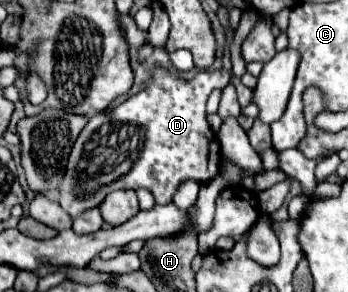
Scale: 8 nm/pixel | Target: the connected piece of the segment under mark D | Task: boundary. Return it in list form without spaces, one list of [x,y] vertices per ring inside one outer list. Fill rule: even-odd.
[[[154,66],[150,70],[150,80],[144,90],[130,96],[126,102],[116,106],[110,112],[100,112],[88,120],[84,130],[80,132],[78,140],[72,146],[68,156],[64,178],[58,186],[58,202],[60,206],[72,216],[78,218],[82,212],[90,208],[98,208],[102,200],[122,188],[146,188],[154,194],[158,204],[170,204],[176,188],[186,182],[194,180],[198,184],[210,182],[214,176],[220,174],[222,168],[222,154],[220,142],[206,122],[206,100],[214,88],[228,86],[228,72],[226,70],[200,70],[192,80],[184,80],[180,74],[174,74],[162,66]]]

